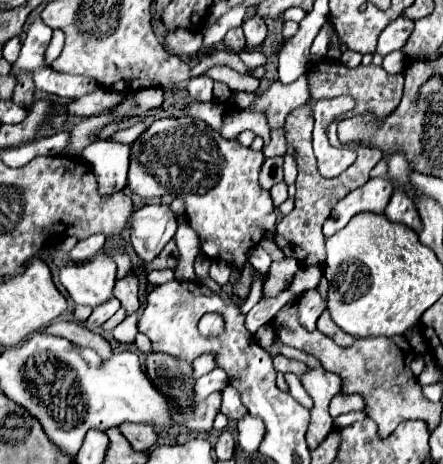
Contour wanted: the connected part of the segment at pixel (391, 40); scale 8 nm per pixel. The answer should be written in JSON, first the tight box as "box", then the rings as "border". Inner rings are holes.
{"box":[376,16,412,56],"border":[[[398,16],[380,34],[376,52],[382,54],[382,56],[386,56],[392,50],[400,50],[404,46],[404,42],[410,38],[410,34],[412,34],[412,20],[406,18],[406,16]]]}

